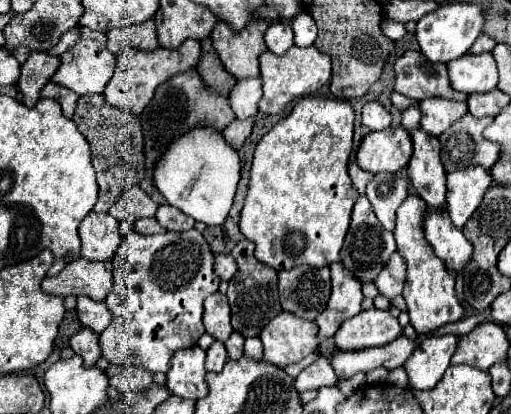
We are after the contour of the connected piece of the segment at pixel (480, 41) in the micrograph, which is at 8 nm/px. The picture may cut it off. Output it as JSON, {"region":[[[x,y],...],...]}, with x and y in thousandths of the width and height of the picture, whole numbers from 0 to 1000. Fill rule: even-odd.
{"region":[[[941,82],[933,97],[930,97],[930,106],[926,106],[926,116],[918,121],[922,130],[941,130],[941,126],[961,126],[965,116],[969,116],[969,92],[961,92],[957,82]]]}

